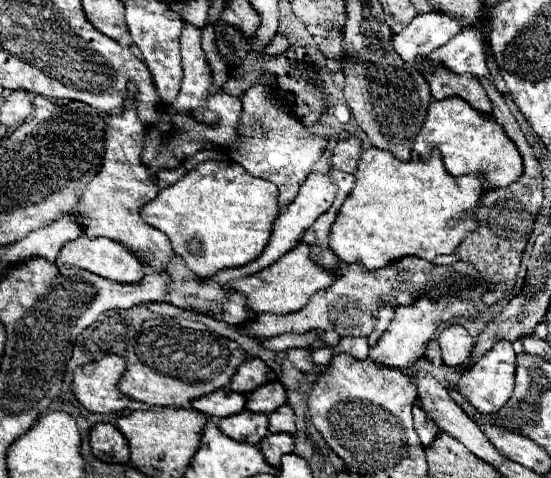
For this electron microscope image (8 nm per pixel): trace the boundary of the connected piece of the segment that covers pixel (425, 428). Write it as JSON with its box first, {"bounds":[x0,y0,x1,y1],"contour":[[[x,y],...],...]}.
{"bounds":[412,402,440,446],"contour":[[[420,402],[414,404],[412,414],[414,414],[414,428],[420,436],[420,442],[424,446],[430,446],[436,440],[436,434],[440,434],[440,428],[436,426],[436,422],[432,422],[432,418],[428,418],[428,412],[422,410]]]}

